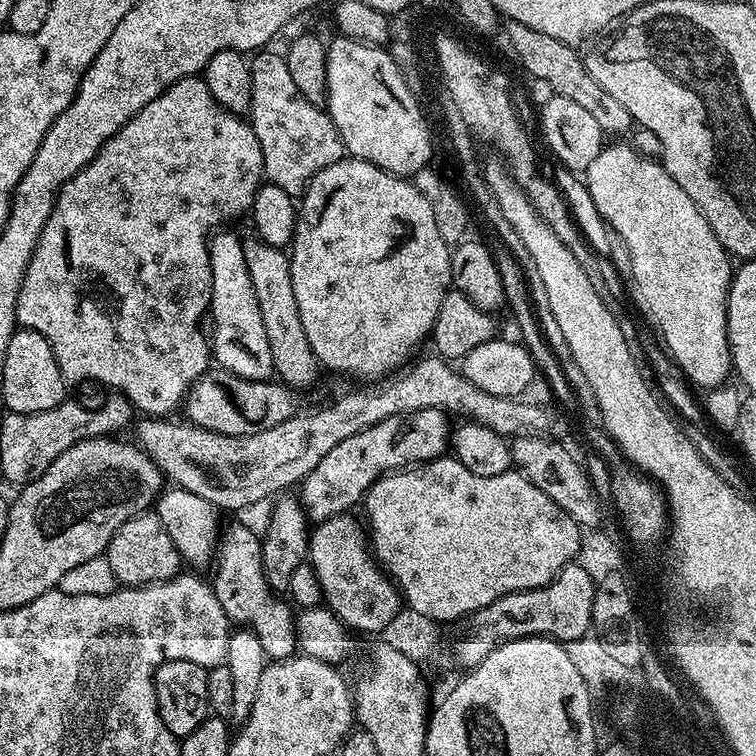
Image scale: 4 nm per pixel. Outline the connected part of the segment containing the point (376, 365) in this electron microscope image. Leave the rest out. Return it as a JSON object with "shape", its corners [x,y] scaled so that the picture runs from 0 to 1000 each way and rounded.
{"shape":[[[456,206],[430,225],[423,225],[411,238],[394,272],[390,310],[382,327],[385,372],[389,394],[394,397],[396,421],[405,438],[406,451],[419,478],[439,489],[447,489],[485,504],[507,501],[530,488],[545,472],[556,452],[563,450],[574,433],[582,402],[597,382],[597,327],[589,320],[574,295],[569,267],[563,266],[550,243],[536,234],[508,226],[481,210]]]}

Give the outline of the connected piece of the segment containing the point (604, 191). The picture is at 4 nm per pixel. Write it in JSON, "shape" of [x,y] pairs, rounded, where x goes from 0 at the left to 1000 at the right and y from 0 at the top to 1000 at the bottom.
{"shape":[[[810,188],[795,196],[791,209],[786,209],[786,214],[780,214],[775,229],[775,242],[780,261],[784,262],[791,280],[808,306],[817,313],[819,321],[820,317],[825,321],[824,332],[831,336],[832,347],[836,348],[833,370],[841,374],[841,386],[847,390],[847,402],[852,406],[853,415],[862,422],[861,433],[870,437],[872,448],[876,451],[884,471],[892,478],[893,485],[901,493],[905,491],[906,495],[903,493],[903,496],[917,509],[921,507],[923,512],[931,513],[930,516],[954,512],[962,504],[958,501],[963,496],[967,499],[971,492],[968,460],[963,456],[963,380],[968,377],[971,369],[971,349],[967,349],[970,345],[966,343],[966,335],[955,325],[955,320],[950,320],[944,304],[939,304],[939,294],[934,294],[934,288],[923,278],[923,272],[918,272],[918,267],[913,267],[913,257],[907,257],[907,251],[902,251],[902,246],[897,246],[897,241],[892,241],[892,235],[886,235],[886,230],[880,225],[877,216],[869,214],[864,208],[848,205],[831,188]]]}

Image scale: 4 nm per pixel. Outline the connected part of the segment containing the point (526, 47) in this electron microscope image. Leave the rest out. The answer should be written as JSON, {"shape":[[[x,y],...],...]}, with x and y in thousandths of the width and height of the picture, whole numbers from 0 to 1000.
{"shape":[[[673,30],[672,53],[677,57],[677,63],[683,67],[683,74],[688,78],[690,89],[698,94],[697,99],[702,103],[717,103],[733,120],[734,126],[743,130],[754,130],[758,135],[765,135],[765,140],[771,140],[779,151],[790,160],[791,167],[806,181],[820,183],[827,177],[835,176],[839,169],[839,160],[833,146],[817,135],[817,130],[807,130],[786,103],[775,93],[769,70],[762,70],[763,65],[755,58],[743,56],[738,50],[728,50],[728,45],[717,45],[712,40],[701,40],[701,34]]]}

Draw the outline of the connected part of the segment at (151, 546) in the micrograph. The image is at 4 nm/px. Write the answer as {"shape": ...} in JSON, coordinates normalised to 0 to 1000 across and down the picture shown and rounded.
{"shape":[[[205,676],[187,677],[184,683],[172,685],[151,701],[143,718],[140,731],[146,743],[146,754],[151,754],[155,774],[165,778],[181,778],[184,772],[208,772],[239,761],[241,742],[238,729],[225,717],[225,706],[220,706],[220,696],[206,683]]]}

